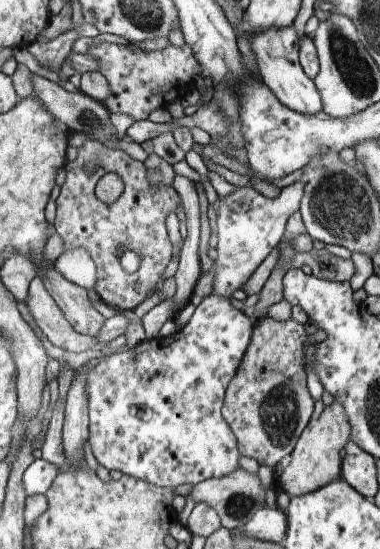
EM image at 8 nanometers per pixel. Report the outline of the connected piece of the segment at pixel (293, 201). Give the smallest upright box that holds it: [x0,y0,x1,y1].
[212,181,304,298]

